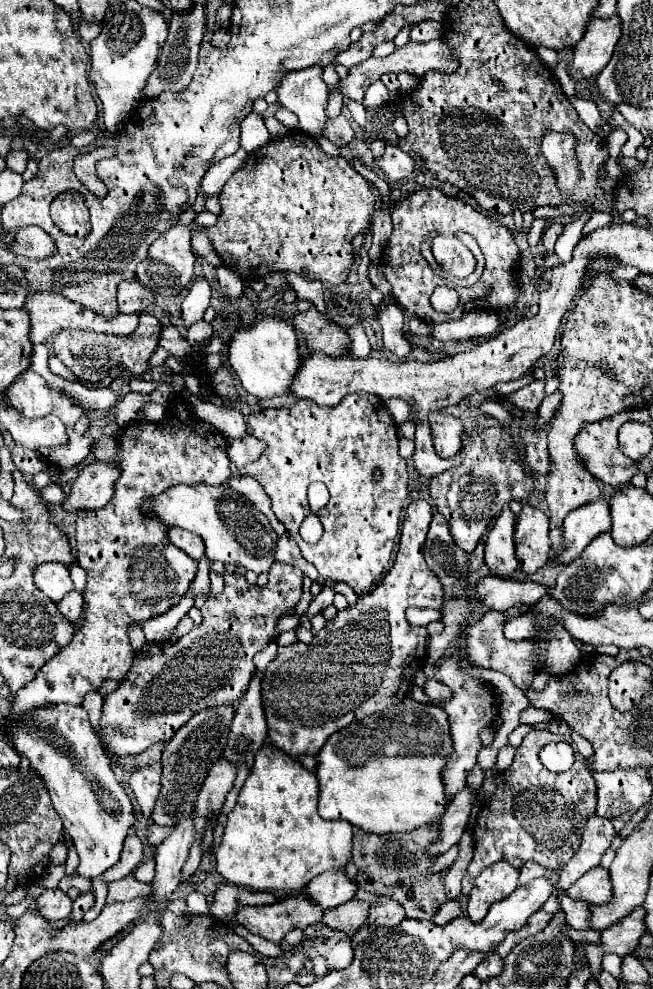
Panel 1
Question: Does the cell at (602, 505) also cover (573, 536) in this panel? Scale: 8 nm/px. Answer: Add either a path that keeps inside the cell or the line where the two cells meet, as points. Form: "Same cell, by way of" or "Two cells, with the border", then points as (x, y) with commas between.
Same cell, by way of (587, 520)

